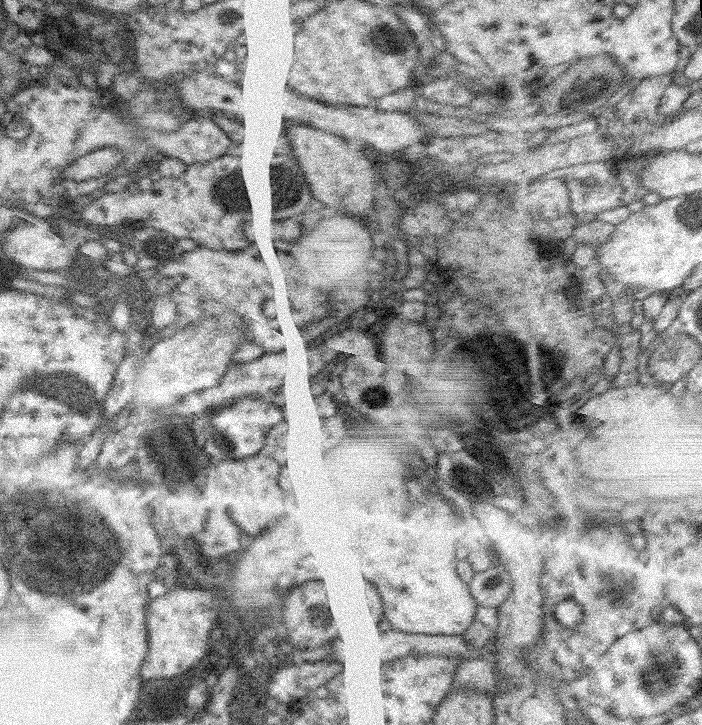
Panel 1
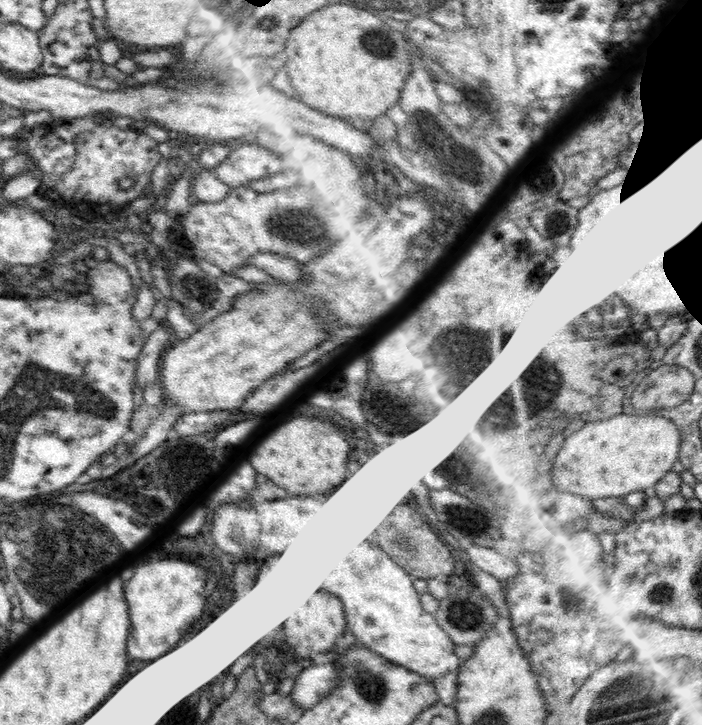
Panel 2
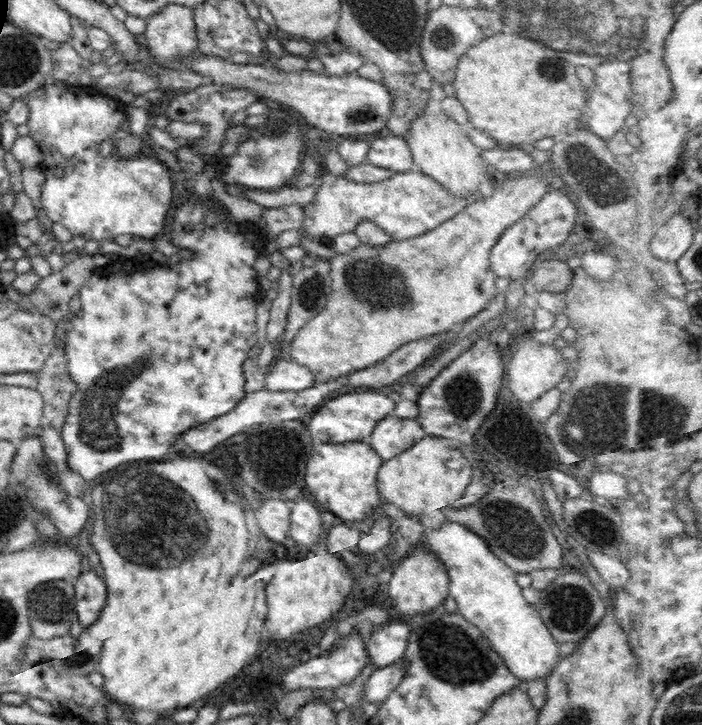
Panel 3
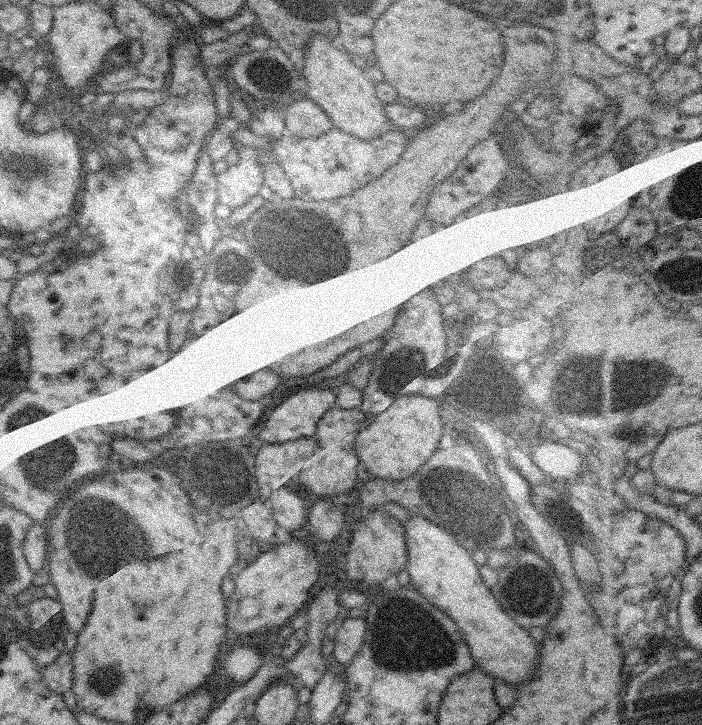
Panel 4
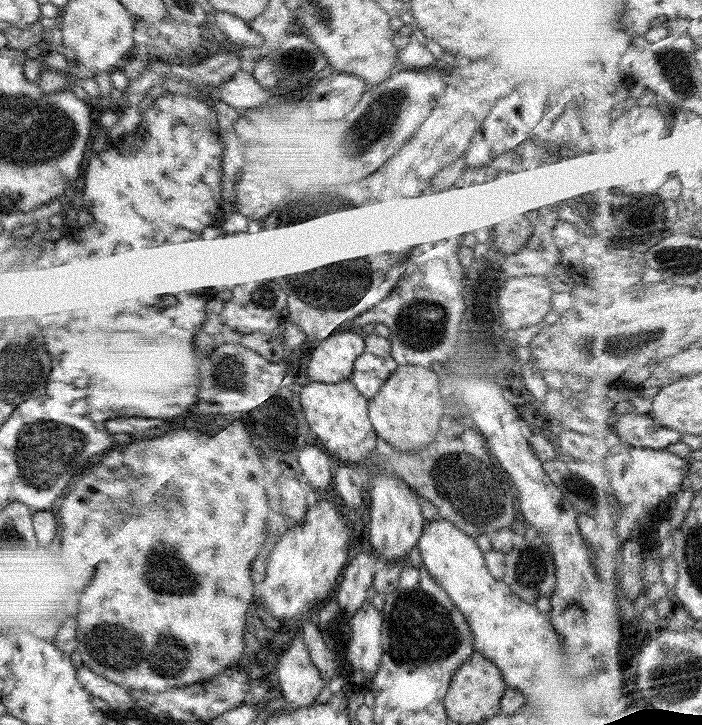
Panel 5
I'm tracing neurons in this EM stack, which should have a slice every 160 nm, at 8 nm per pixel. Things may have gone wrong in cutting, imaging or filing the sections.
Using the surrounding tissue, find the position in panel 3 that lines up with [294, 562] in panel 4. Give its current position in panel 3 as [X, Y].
[337, 559]

